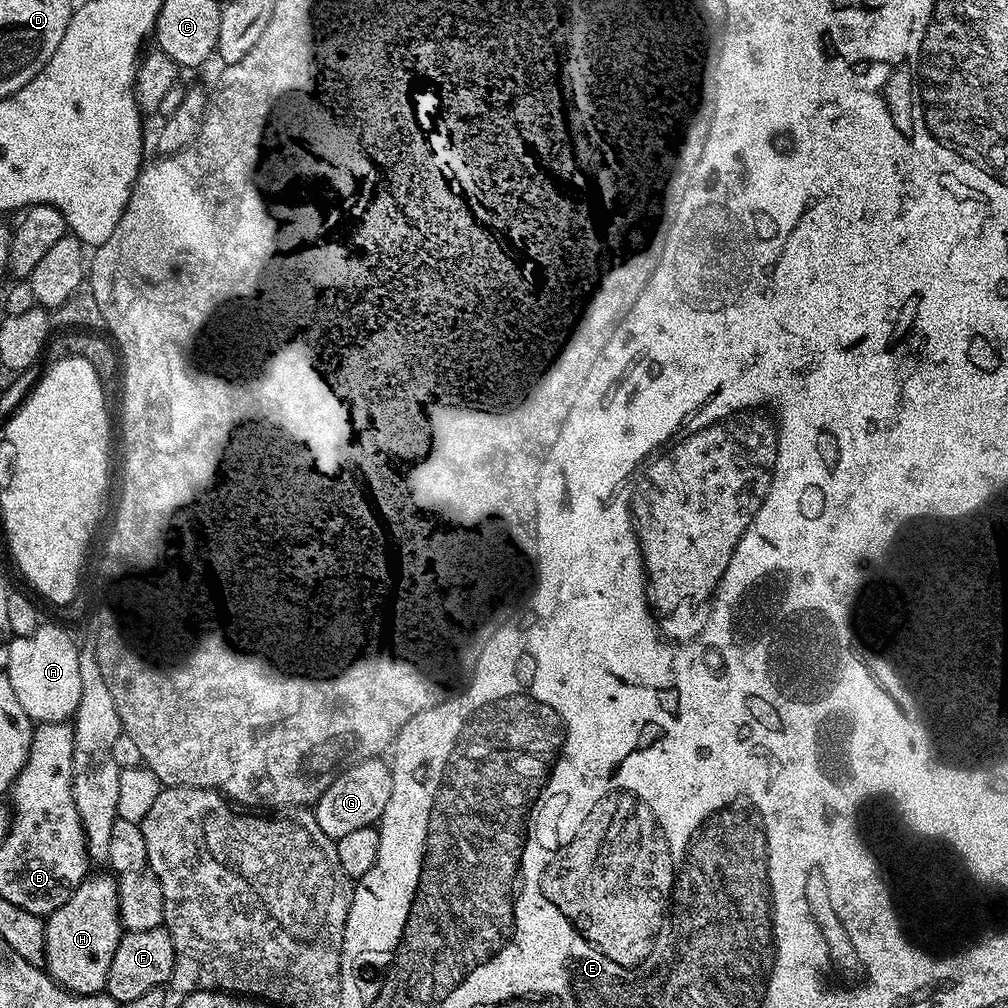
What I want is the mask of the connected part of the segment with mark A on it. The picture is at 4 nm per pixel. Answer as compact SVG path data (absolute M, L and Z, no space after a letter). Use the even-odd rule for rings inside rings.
M42 626L29 636L12 636L9 639L6 671L10 686L14 686L18 703L33 722L58 724L75 716L82 695L80 654L75 644L75 639L63 631Z

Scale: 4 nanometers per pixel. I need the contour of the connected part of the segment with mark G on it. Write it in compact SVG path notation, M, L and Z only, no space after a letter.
M352 764L339 776L340 773L329 783L314 805L316 821L318 826L322 826L322 834L334 841L354 830L373 827L386 810L386 802L390 802L392 785L387 772L378 764Z

